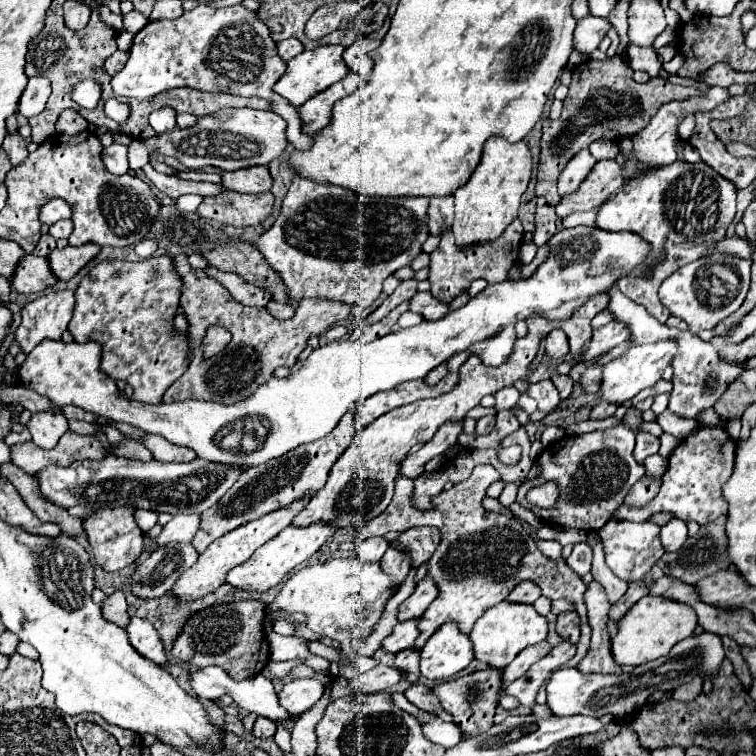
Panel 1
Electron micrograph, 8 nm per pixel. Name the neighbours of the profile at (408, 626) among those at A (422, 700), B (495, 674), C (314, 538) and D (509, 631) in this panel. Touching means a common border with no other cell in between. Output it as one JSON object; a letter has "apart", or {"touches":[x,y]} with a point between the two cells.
{"A":"apart","B":"apart","C":"apart","D":"apart"}

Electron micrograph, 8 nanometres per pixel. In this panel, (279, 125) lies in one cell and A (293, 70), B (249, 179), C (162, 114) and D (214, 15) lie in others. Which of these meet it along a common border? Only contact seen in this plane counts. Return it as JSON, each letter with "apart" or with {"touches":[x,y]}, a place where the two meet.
{"A":"apart","B":{"touches":[245,167]},"C":{"touches":[166,132]},"D":{"touches":[285,122]}}

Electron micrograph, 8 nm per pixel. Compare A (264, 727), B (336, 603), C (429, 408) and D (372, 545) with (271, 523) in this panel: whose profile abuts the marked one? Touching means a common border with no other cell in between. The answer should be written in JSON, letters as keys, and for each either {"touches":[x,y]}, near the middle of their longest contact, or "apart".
{"A":"apart","B":"apart","C":{"touches":[301,509]},"D":"apart"}

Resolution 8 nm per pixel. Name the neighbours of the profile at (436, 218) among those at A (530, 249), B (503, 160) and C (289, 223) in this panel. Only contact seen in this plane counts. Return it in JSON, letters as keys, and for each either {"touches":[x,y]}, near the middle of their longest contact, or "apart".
{"A":"apart","B":{"touches":[454,210]},"C":{"touches":[426,217]}}

